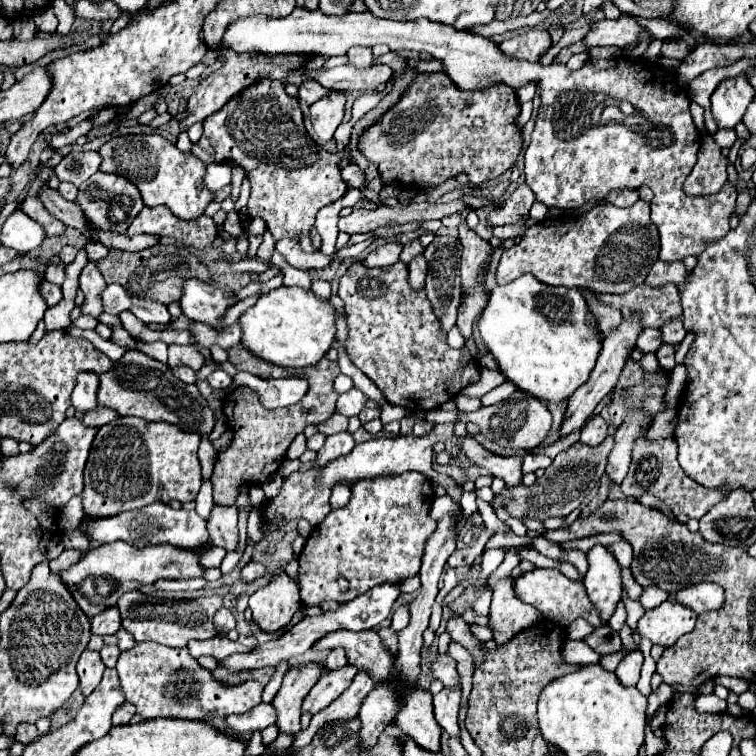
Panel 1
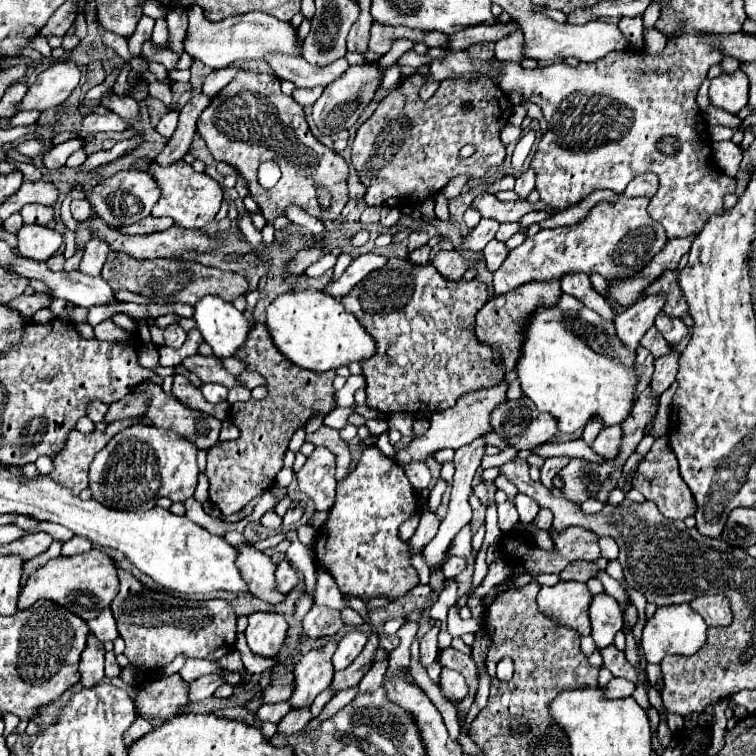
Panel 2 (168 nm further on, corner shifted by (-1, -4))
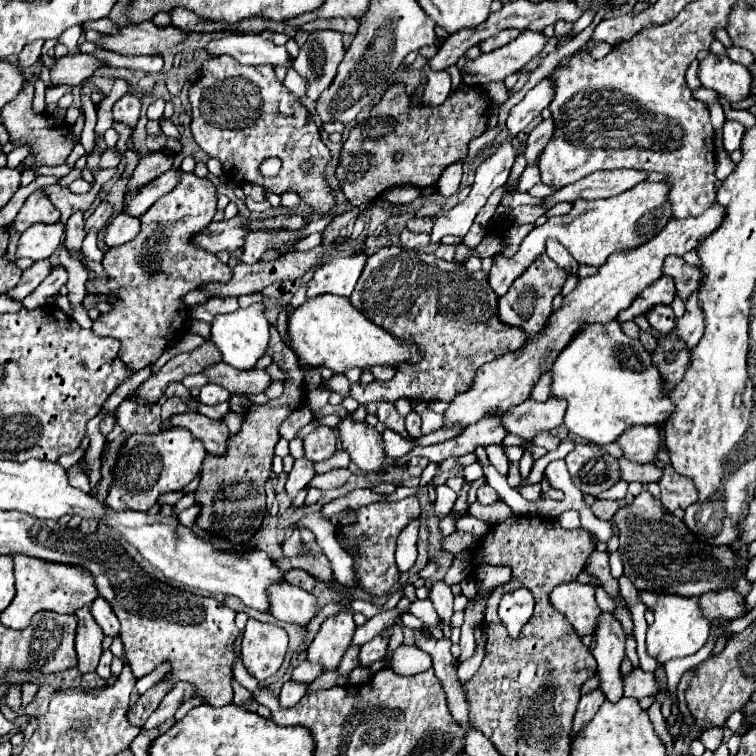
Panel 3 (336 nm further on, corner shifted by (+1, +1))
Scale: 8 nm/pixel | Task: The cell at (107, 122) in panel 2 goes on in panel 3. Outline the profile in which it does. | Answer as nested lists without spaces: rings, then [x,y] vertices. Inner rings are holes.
[[[124,94],[116,106],[114,106],[114,120],[120,120],[124,124],[136,124],[140,118],[140,108],[142,108],[142,98],[136,94]]]

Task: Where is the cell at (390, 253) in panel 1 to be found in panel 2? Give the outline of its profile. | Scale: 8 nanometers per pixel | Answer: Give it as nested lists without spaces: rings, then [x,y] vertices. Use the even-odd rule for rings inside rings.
[[[376,253],[360,255],[350,263],[350,267],[344,271],[344,275],[338,281],[328,283],[324,291],[328,291],[332,297],[344,297],[360,279],[364,279],[374,269],[384,267],[386,263],[388,263],[388,257],[382,257],[382,255],[376,255]]]

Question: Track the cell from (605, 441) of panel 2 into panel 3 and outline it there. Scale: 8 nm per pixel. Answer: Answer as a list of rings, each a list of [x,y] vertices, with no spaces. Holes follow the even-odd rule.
[[[658,426],[630,428],[630,432],[626,432],[626,436],[618,440],[618,444],[624,448],[624,458],[640,462],[640,464],[656,462],[660,448],[666,446]]]

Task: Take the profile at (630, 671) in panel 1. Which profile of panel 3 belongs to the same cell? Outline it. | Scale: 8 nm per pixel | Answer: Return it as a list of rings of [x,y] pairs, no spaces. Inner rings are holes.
[[[594,690],[594,692],[582,696],[582,700],[580,700],[580,704],[578,704],[578,710],[576,710],[576,714],[574,714],[574,720],[572,720],[570,740],[572,740],[574,736],[578,736],[582,728],[586,728],[586,726],[590,724],[592,716],[598,712],[598,708],[600,708],[602,702],[604,702],[604,698],[602,698],[602,692],[600,692],[600,690]]]

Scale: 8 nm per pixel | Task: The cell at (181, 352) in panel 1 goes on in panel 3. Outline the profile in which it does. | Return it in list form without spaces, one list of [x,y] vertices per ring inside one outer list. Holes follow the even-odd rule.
[[[224,362],[210,366],[204,374],[210,382],[226,388],[230,394],[262,394],[274,382],[266,370],[256,368],[250,372],[238,372]]]

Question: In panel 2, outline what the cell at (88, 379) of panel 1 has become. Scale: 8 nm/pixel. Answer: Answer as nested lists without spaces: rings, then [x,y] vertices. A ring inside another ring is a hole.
[[[90,401],[88,407],[86,407],[86,415],[92,423],[100,423],[106,411],[108,411],[108,405],[102,403],[102,401]]]

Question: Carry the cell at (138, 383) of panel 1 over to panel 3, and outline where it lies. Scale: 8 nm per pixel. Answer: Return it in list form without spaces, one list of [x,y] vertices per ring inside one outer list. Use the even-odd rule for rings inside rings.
[[[180,414],[172,420],[174,426],[182,426],[190,430],[198,440],[204,442],[208,454],[212,456],[224,456],[226,454],[226,440],[230,438],[230,432],[224,422],[210,420],[202,414]]]

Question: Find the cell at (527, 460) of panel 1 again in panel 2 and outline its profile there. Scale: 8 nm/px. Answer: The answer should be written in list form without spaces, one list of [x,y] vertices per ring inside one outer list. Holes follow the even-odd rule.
[[[548,457],[542,465],[542,483],[546,487],[552,487],[552,477],[568,463],[568,457]]]

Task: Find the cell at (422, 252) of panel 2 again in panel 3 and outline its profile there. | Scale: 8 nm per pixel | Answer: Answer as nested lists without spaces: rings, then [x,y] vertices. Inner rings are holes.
[[[404,228],[400,232],[400,244],[404,248],[420,248],[420,246],[426,246],[428,244],[428,234],[416,234],[416,232],[410,232],[408,228]]]

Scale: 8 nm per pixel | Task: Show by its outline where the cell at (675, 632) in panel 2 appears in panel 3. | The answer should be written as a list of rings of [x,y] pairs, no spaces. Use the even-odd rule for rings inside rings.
[[[638,592],[642,604],[646,608],[654,608],[654,624],[648,626],[648,636],[646,636],[646,648],[652,658],[656,658],[660,664],[668,662],[670,658],[678,656],[690,656],[698,652],[708,636],[710,636],[710,620],[702,616],[698,596],[684,598],[684,596],[656,596],[652,592]]]

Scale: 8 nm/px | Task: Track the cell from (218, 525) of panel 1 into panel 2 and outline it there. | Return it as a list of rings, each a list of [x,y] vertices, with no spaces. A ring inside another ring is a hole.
[[[236,545],[234,551],[236,567],[240,569],[240,575],[246,581],[250,593],[270,605],[278,605],[280,601],[284,601],[284,595],[278,593],[274,585],[276,565],[270,561],[270,557],[252,545]]]

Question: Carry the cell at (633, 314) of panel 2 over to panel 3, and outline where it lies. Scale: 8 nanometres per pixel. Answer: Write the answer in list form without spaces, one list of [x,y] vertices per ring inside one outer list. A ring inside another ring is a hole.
[[[662,276],[654,284],[650,284],[648,288],[644,288],[644,292],[636,296],[636,300],[632,302],[632,306],[626,308],[626,310],[622,310],[616,320],[618,322],[634,320],[636,316],[646,314],[656,304],[672,304],[674,294],[676,294],[674,280],[670,280],[670,276]]]

